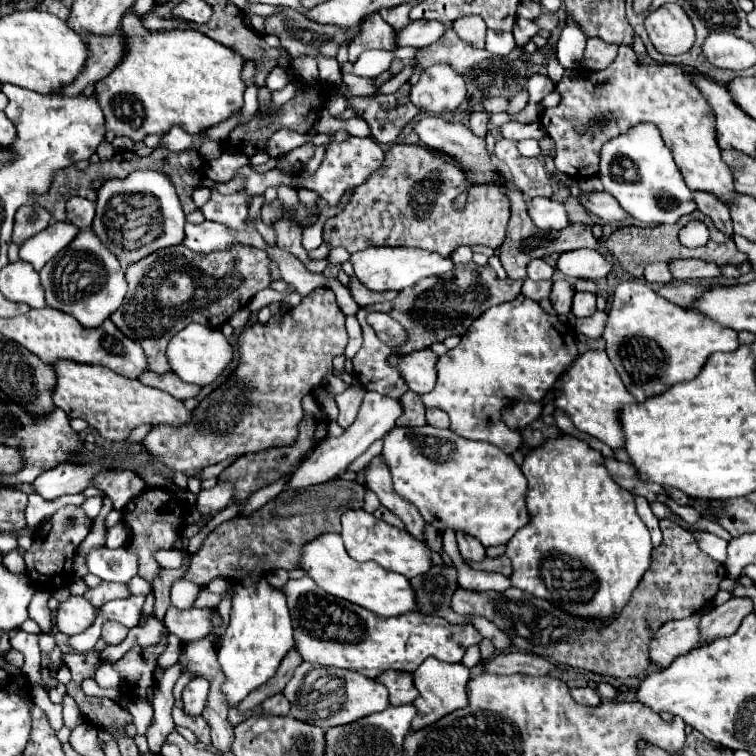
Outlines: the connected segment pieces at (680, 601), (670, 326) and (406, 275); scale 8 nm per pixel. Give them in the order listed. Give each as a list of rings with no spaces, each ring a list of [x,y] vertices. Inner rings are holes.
[[[664,518],[660,520],[660,530],[664,538],[662,544],[652,550],[650,568],[630,596],[630,602],[626,602],[614,622],[602,626],[602,632],[598,630],[598,622],[564,614],[564,610],[558,610],[554,604],[534,598],[518,588],[508,588],[506,592],[470,592],[458,588],[452,596],[452,610],[456,614],[486,616],[510,636],[514,650],[550,658],[558,664],[588,670],[600,676],[612,676],[618,682],[644,674],[650,668],[648,644],[654,632],[670,620],[688,618],[708,606],[726,576],[724,566],[704,554],[694,536],[680,524]],[[720,566],[722,572],[718,572]]]
[[[630,280],[630,282],[622,282],[616,290],[614,290],[614,298],[612,298],[612,306],[608,310],[608,322],[604,328],[604,336],[606,340],[606,354],[612,360],[614,368],[618,370],[622,382],[626,384],[628,392],[638,400],[644,402],[646,398],[654,398],[664,394],[670,386],[684,382],[684,380],[692,380],[694,376],[698,376],[698,372],[702,370],[702,366],[706,364],[706,360],[710,358],[710,354],[714,352],[734,352],[740,344],[738,344],[738,332],[710,322],[704,314],[698,314],[696,310],[686,310],[678,304],[672,304],[668,300],[664,300],[662,296],[658,296],[648,284]]]
[[[414,247],[366,248],[362,252],[352,254],[350,262],[354,266],[354,274],[358,276],[358,280],[366,288],[376,290],[376,292],[384,292],[384,290],[400,292],[408,286],[414,286],[418,280],[422,280],[426,276],[441,276],[454,267],[450,257],[444,258],[440,254],[432,254],[428,250]]]

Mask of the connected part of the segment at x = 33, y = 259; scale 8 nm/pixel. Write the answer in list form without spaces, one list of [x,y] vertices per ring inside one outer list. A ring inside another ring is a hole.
[[[56,222],[50,224],[46,230],[34,234],[24,244],[20,244],[20,260],[30,262],[34,270],[42,270],[42,266],[54,258],[64,246],[68,246],[80,230],[70,222]]]

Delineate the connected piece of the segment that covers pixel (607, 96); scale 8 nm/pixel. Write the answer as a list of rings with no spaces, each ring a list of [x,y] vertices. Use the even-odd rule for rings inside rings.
[[[620,46],[620,52],[616,60],[602,72],[590,72],[586,78],[578,76],[578,70],[566,70],[562,82],[556,86],[556,92],[560,92],[562,102],[556,108],[548,108],[542,112],[542,126],[548,130],[550,138],[556,142],[556,156],[554,164],[556,168],[572,178],[590,178],[598,172],[600,162],[600,148],[614,136],[624,134],[628,128],[636,126],[638,122],[652,122],[658,126],[666,146],[672,150],[674,162],[680,168],[686,184],[690,190],[700,190],[716,196],[720,202],[730,204],[734,198],[734,174],[730,166],[722,160],[718,140],[714,134],[714,114],[710,114],[710,104],[694,86],[694,82],[688,78],[688,74],[678,66],[658,64],[658,66],[644,66],[638,62],[638,56],[630,46]],[[576,126],[588,126],[584,134],[578,134]]]

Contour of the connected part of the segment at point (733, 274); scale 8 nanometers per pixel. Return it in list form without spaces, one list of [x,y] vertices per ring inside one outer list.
[[[744,262],[742,266],[722,266],[722,276],[728,278],[728,280],[732,280],[732,278],[738,278],[738,276],[750,272],[750,270],[752,270],[750,262]]]

